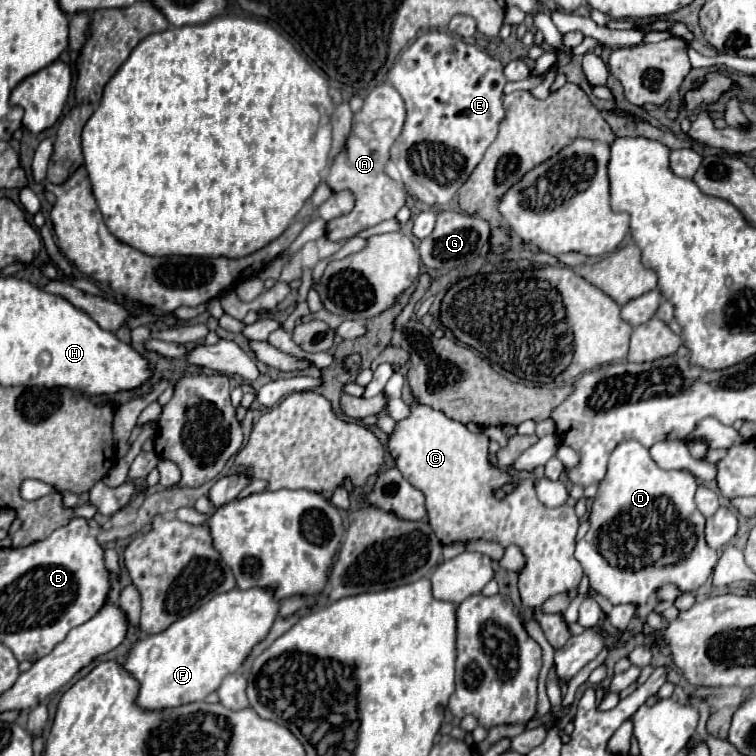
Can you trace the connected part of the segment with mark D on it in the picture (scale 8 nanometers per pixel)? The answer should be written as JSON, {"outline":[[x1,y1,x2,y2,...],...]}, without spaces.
{"outline":[[623,441,615,447,609,459,607,475,601,479,597,495,589,511,589,531,577,541,575,559,581,563,589,585,609,599,611,605,635,605,641,607,647,597,663,583,677,583,679,589,695,591,701,587,715,563,717,551,705,543,705,517,697,511,693,495,697,491,697,479,689,471,665,471,657,467,649,451,637,441]]}

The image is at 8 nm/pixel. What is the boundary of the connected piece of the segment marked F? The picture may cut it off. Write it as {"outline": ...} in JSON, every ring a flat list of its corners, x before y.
{"outline":[[231,589,177,619,169,629,137,641,125,659,125,669,141,683,139,707,165,709,203,701,221,685,225,675,243,665,251,649,267,637,277,615,279,599,271,589]]}

